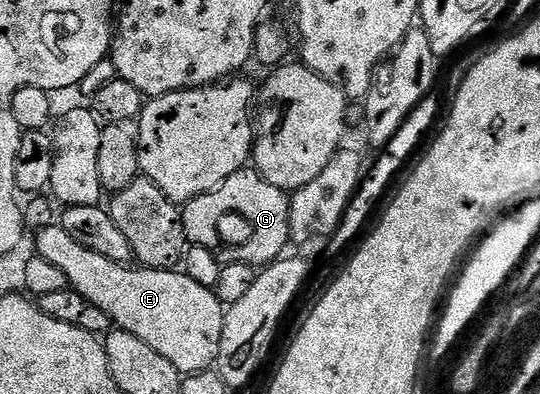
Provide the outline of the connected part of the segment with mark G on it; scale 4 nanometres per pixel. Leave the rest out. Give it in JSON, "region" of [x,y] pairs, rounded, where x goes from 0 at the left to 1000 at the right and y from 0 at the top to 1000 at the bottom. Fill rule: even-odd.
{"region":[[[469,424],[430,442],[398,487],[370,492],[337,528],[346,612],[393,635],[413,670],[452,665],[472,675],[507,668],[524,647],[537,607],[537,497],[504,472]]]}

